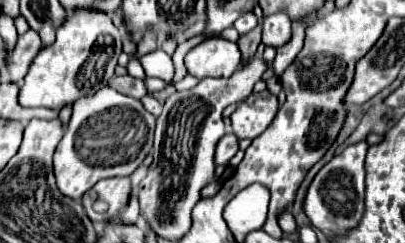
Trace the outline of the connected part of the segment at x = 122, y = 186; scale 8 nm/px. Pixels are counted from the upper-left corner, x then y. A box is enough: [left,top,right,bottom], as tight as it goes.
[82,177,132,223]

